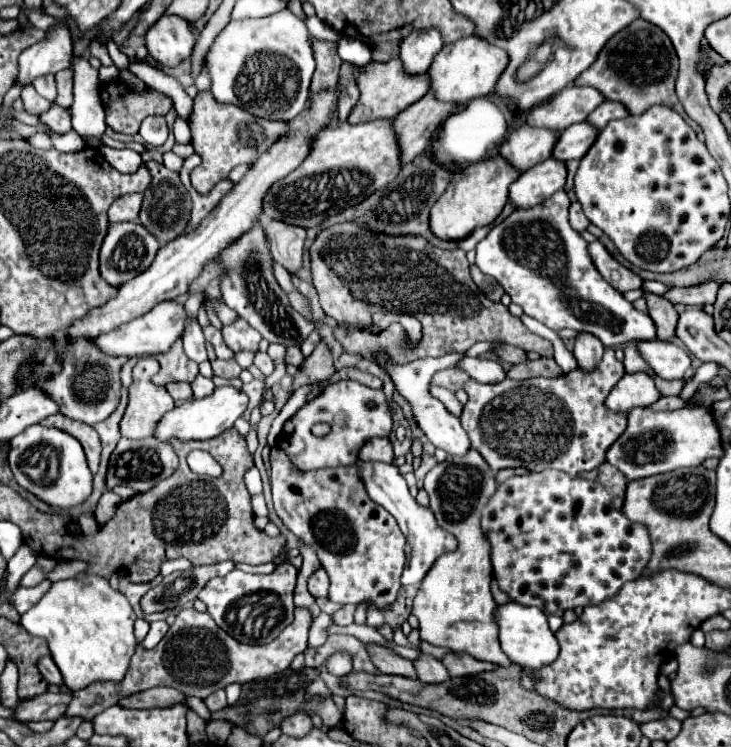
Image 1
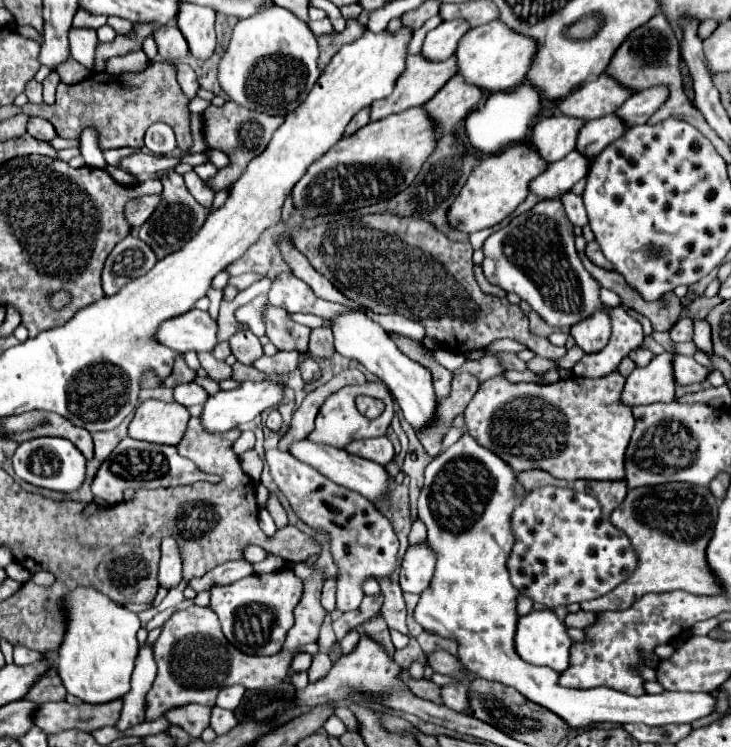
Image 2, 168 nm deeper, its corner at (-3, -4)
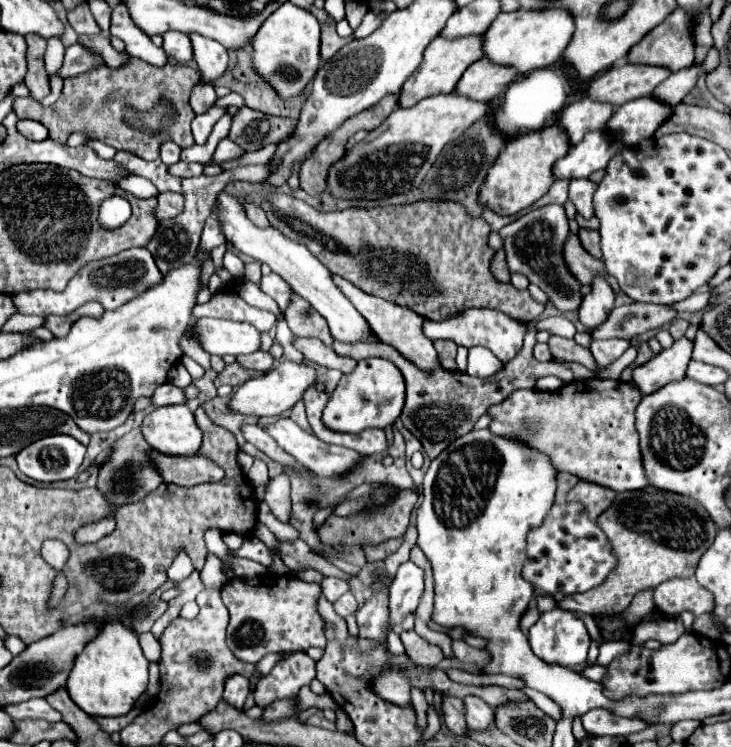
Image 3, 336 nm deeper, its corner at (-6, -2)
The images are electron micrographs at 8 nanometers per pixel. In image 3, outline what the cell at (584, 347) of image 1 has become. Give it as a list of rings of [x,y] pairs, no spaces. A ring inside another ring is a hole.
[[[600,275],[592,279],[592,291],[584,295],[580,305],[580,321],[592,331],[596,325],[602,325],[608,319],[608,313],[614,305],[614,291],[608,281]]]

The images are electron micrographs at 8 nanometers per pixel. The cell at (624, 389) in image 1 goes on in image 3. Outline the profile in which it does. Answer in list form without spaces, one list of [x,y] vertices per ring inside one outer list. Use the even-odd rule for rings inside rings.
[[[678,339],[670,349],[660,351],[648,363],[634,369],[634,383],[638,385],[640,393],[654,393],[668,385],[670,381],[678,381],[686,375],[686,367],[692,359],[694,341],[692,339]]]

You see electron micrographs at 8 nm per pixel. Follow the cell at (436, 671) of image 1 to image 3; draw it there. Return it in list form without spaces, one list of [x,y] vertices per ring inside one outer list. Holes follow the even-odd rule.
[[[466,697],[466,721],[472,731],[488,731],[494,725],[494,709],[478,697]]]

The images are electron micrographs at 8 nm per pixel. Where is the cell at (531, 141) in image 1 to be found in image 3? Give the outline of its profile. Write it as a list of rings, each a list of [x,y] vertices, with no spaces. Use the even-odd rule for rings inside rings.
[[[580,99],[580,101],[570,103],[564,111],[560,111],[558,123],[568,131],[568,137],[574,145],[586,133],[604,129],[612,113],[614,113],[614,105],[598,103],[592,99]]]

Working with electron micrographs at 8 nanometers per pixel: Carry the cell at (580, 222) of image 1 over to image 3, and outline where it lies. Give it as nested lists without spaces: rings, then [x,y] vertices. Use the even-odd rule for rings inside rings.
[[[572,179],[570,181],[570,199],[576,205],[576,211],[590,219],[594,215],[594,205],[592,205],[592,197],[596,191],[596,183],[592,183],[590,179]]]

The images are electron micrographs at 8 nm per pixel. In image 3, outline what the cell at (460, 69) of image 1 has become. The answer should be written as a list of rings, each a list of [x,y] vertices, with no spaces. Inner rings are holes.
[[[518,9],[514,13],[500,13],[484,33],[484,55],[496,65],[512,65],[520,69],[520,73],[530,73],[534,69],[556,65],[570,43],[574,29],[574,17],[566,9]]]

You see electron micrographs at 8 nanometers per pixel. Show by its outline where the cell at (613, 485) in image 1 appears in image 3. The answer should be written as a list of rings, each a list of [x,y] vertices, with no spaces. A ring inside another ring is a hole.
[[[580,481],[580,483],[566,495],[568,501],[578,501],[578,503],[582,503],[582,505],[586,507],[588,517],[590,517],[592,521],[596,521],[596,517],[598,517],[600,513],[604,513],[604,509],[614,501],[614,497],[616,497],[616,493],[612,493],[610,489],[596,487],[596,485],[592,485],[592,483],[588,483],[588,481]]]

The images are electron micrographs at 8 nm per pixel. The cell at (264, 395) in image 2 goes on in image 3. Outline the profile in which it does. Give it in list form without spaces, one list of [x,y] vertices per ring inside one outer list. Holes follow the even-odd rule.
[[[278,361],[274,369],[266,371],[262,377],[254,377],[238,387],[236,395],[230,401],[230,409],[244,415],[254,417],[278,417],[292,409],[304,395],[308,387],[316,383],[316,369],[308,363],[294,363],[294,361]]]

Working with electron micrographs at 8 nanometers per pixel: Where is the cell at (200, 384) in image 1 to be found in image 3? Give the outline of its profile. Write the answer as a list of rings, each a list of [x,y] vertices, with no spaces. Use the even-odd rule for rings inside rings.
[[[164,383],[160,385],[160,389],[154,391],[152,395],[152,407],[164,407],[164,405],[178,405],[184,403],[186,397],[182,393],[182,389],[174,387],[172,383]]]

